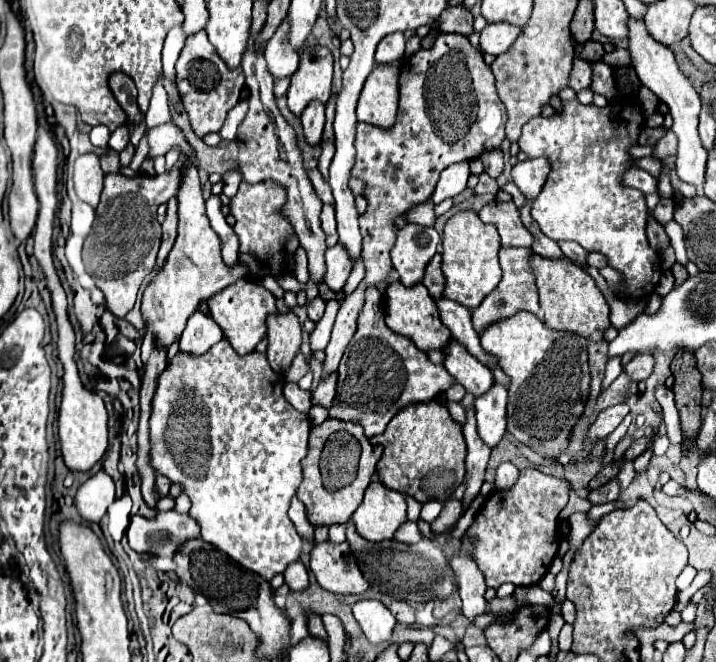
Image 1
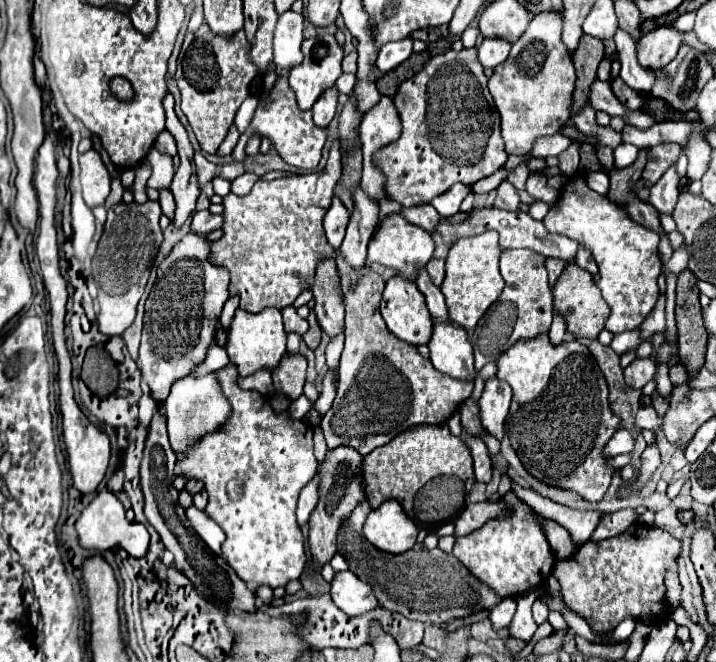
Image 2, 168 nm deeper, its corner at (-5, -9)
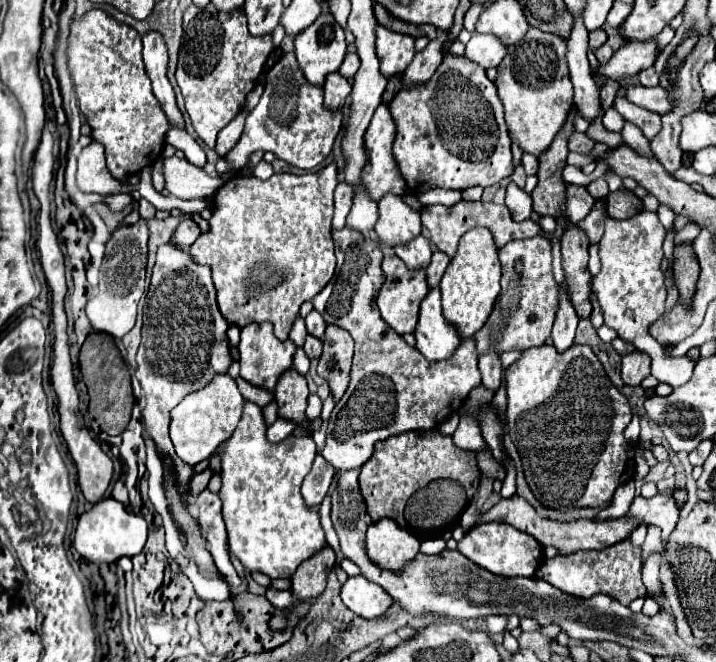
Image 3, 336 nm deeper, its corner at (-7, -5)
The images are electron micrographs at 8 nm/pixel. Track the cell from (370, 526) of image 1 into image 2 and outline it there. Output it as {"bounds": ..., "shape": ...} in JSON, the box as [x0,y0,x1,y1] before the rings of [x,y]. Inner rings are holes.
{"bounds":[363,499,417,553],"shape":[[[397,499],[385,501],[379,509],[367,515],[363,535],[377,549],[387,553],[403,553],[417,543],[417,525],[403,515],[403,507]]]}

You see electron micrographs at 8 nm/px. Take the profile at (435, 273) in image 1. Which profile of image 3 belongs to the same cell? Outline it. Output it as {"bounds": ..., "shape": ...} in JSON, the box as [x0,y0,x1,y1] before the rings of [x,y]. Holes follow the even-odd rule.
{"bounds":[427,251,449,287],"shape":[[[435,251],[433,257],[431,257],[431,263],[427,267],[427,283],[429,283],[429,287],[437,287],[439,285],[447,265],[449,265],[449,257],[445,253],[441,253],[441,251]]]}

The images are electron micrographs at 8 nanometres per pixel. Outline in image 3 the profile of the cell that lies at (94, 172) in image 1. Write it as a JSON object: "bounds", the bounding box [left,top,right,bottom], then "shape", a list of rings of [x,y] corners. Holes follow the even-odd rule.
{"bounds":[77,141,129,195],"shape":[[[91,141],[87,147],[81,149],[77,185],[85,193],[99,193],[99,195],[129,191],[117,179],[113,179],[109,175],[107,165],[105,165],[105,151],[103,151],[101,143],[97,143],[97,141]]]}

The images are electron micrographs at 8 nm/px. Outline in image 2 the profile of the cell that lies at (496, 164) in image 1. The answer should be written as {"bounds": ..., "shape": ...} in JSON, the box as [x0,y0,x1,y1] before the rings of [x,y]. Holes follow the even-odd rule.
{"bounds":[495,179,519,211],"shape":[[[507,179],[501,181],[501,185],[497,187],[495,207],[499,207],[499,209],[507,209],[507,211],[517,211],[517,209],[519,209],[519,195],[517,195],[515,187],[513,187]]]}

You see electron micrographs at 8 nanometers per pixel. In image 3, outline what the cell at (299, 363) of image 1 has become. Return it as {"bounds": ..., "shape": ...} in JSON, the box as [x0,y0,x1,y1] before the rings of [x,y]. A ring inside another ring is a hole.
{"bounds":[307,395,321,421],"shape":[[[317,395],[309,397],[309,405],[307,405],[307,421],[313,421],[321,415],[321,399]]]}

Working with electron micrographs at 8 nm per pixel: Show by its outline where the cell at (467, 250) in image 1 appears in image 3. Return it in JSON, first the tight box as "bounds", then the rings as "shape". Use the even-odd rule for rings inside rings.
{"bounds":[439,227,501,339],"shape":[[[475,227],[467,231],[461,241],[457,255],[451,259],[439,289],[441,289],[441,303],[443,303],[443,317],[455,325],[461,339],[473,337],[489,319],[493,303],[499,295],[499,279],[501,279],[501,265],[497,257],[497,247],[489,229]]]}

